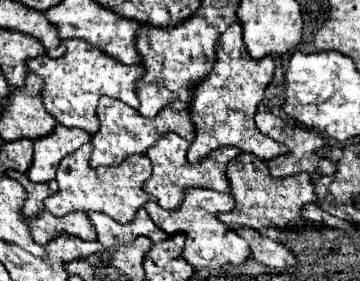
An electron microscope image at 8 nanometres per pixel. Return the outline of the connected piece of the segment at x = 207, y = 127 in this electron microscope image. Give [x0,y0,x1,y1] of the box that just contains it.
[188,22,288,164]

